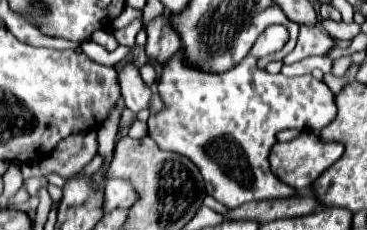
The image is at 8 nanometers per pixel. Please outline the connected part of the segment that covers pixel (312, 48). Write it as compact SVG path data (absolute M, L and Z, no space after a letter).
M301 24L299 26L301 32L299 32L299 40L297 40L297 46L291 54L287 54L283 58L283 64L295 64L307 56L323 56L327 54L335 44L333 44L333 38L321 28L321 26L305 26Z

